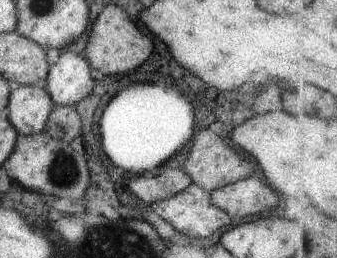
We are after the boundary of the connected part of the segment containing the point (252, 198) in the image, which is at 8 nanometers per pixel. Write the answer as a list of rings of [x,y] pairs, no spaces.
[[[245,177],[211,192],[211,202],[232,219],[274,212],[277,193],[258,177]]]

